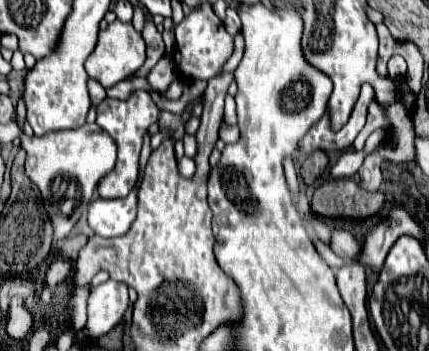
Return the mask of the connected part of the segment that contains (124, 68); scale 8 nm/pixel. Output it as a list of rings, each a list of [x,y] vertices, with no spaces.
[[[120,20],[112,22],[106,30],[100,32],[98,44],[94,52],[90,54],[90,60],[86,60],[86,72],[90,78],[96,78],[105,89],[112,88],[120,80],[136,74],[146,62],[146,44],[140,32],[132,28],[132,24],[122,24]]]

